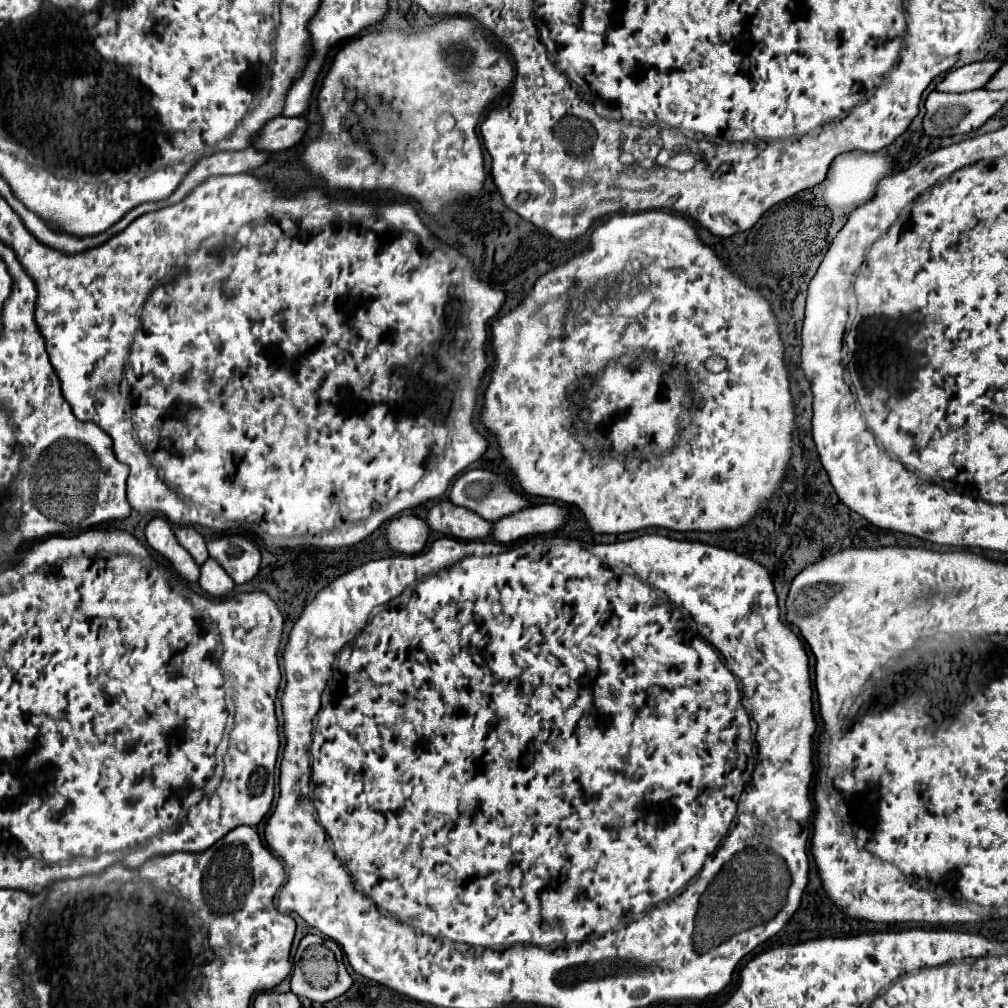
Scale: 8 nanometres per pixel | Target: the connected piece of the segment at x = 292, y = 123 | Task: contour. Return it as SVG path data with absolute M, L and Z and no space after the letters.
M278 116L278 118L270 120L260 130L258 138L254 140L254 146L258 150L266 150L266 152L286 150L286 148L292 148L294 144L298 144L302 140L302 136L304 136L306 130L308 130L306 118Z

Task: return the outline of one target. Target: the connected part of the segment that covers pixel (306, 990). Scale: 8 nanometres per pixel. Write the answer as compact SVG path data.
M308 934L299 943L293 958L292 992L304 996L312 1002L330 1002L342 996L352 986L352 976L346 970L346 964L336 958L334 950L328 948L327 939L315 934Z

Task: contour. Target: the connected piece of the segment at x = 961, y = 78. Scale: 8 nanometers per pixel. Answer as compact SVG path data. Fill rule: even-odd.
M984 60L984 62L972 62L962 68L950 70L942 82L936 86L940 92L970 92L976 88L984 88L988 80L998 72L1002 66L1000 60Z

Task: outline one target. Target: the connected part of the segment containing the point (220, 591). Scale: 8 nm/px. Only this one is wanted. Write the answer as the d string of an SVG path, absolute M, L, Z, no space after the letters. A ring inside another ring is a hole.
M208 558L208 562L204 562L204 566L200 568L200 588L214 596L214 598L228 598L234 590L234 582L232 578L228 578L228 574L224 572L222 566L216 564L216 560Z

